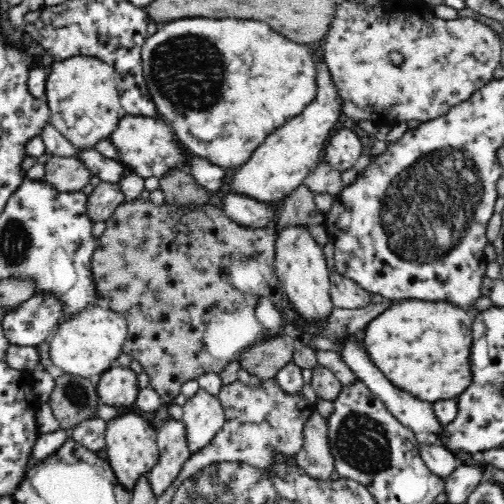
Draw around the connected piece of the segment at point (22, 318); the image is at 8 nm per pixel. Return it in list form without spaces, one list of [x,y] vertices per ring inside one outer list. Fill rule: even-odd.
[[[38,293],[14,310],[6,311],[2,321],[11,345],[38,345],[50,339],[63,318],[62,301],[50,293]]]

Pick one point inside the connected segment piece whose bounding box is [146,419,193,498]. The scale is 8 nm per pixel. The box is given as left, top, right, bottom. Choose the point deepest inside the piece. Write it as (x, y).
(171, 439)

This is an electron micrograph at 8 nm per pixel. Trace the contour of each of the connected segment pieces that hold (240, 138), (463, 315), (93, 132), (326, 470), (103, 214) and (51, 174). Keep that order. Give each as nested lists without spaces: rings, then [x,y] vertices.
[[[234,17],[172,20],[170,24],[158,27],[157,32],[146,40],[141,57],[146,90],[160,119],[192,153],[228,170],[239,168],[250,160],[254,150],[274,132],[274,128],[280,128],[286,120],[298,116],[316,96],[317,68],[311,50],[301,44],[296,46],[258,20]]]
[[[400,300],[365,328],[363,345],[374,366],[418,400],[457,399],[472,384],[470,358],[474,313],[446,301]]]
[[[72,56],[51,64],[45,86],[45,95],[50,109],[49,123],[54,125],[78,149],[94,149],[94,145],[101,140],[108,139],[111,132],[118,126],[119,120],[126,114],[119,101],[115,70],[93,56]]]
[[[317,412],[306,422],[302,449],[295,455],[296,464],[316,480],[336,477],[334,458],[327,435],[327,420]]]
[[[101,182],[87,196],[86,214],[92,222],[105,222],[117,206],[125,201],[118,184]]]
[[[52,155],[45,163],[43,180],[60,192],[78,192],[89,184],[92,176],[82,161],[74,157]]]

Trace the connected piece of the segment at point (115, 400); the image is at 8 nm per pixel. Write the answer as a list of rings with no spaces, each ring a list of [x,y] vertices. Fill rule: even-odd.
[[[112,366],[95,383],[98,397],[109,406],[117,409],[136,403],[139,394],[138,378],[129,368]]]

